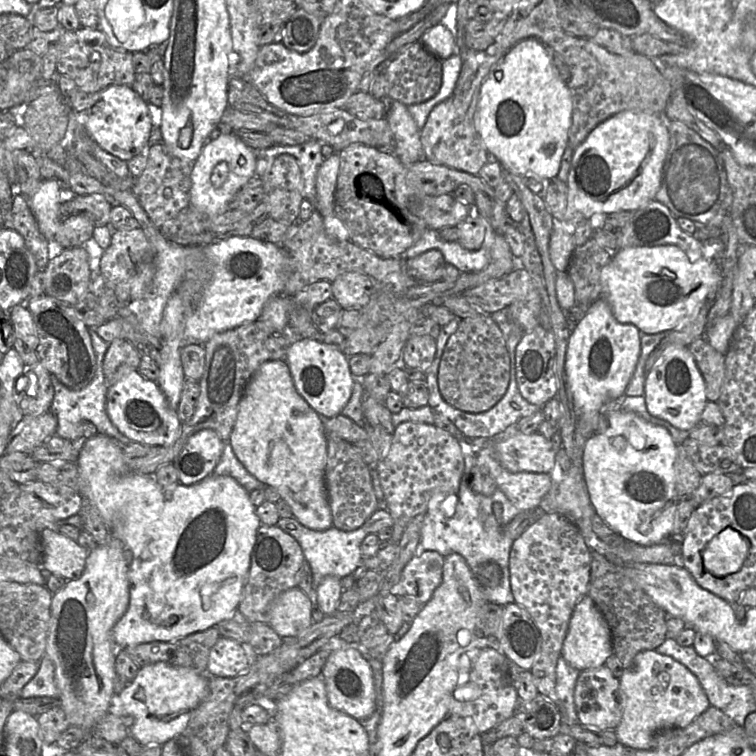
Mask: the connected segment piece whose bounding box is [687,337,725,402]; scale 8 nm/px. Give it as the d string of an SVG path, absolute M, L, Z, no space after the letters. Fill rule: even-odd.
M703 337L693 341L687 347L704 378L707 401L716 402L722 392L725 355L716 351Z

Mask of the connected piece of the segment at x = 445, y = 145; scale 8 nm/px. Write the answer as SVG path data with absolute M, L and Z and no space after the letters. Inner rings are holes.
M485 53L467 93L462 96L453 94L433 108L420 133L424 159L428 162L478 175L480 169L490 160L486 147L475 128L474 115L481 86L491 68L500 59L500 57L489 56Z

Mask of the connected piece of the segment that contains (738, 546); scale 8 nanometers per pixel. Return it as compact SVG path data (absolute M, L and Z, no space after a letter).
M726 528L712 538L702 552L704 568L716 577L738 572L749 554L749 541L738 531Z

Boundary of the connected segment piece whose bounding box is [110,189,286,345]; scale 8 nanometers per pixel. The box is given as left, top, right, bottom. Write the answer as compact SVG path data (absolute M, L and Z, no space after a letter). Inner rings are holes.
M110 189L112 204L120 204L130 210L154 248L156 270L143 298L135 308L134 315L142 328L154 337L160 338L160 325L169 298L177 291L187 290L184 335L186 342L204 345L212 336L260 318L266 302L280 294L284 285L286 254L281 245L261 242L252 237L231 237L208 245L180 246L166 239L147 217L137 198L130 190Z

